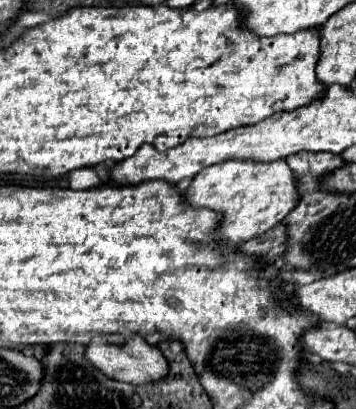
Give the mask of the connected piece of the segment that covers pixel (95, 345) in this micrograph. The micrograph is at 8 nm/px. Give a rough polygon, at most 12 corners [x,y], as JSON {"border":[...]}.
{"border":[[141,336],[91,342],[85,358],[105,376],[141,386],[169,374]]}

